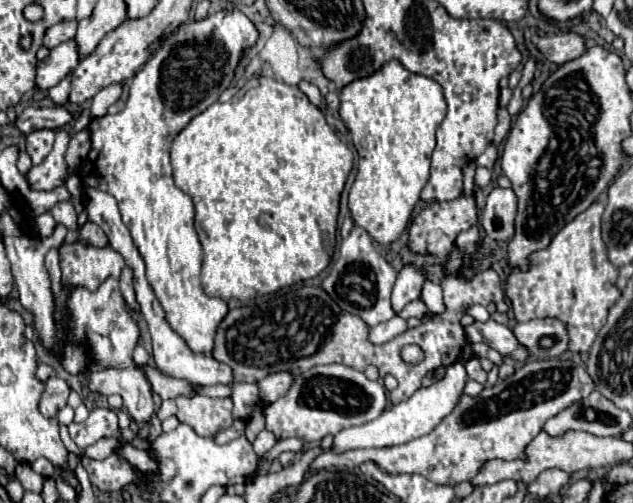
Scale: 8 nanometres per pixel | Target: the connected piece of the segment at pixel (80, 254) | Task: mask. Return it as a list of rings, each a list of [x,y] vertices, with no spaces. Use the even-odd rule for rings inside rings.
[[[76,240],[72,244],[62,244],[60,250],[62,284],[66,292],[76,286],[96,290],[108,276],[120,278],[124,266],[124,258],[110,244],[98,248]]]

